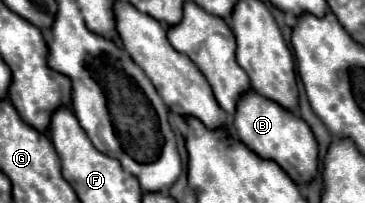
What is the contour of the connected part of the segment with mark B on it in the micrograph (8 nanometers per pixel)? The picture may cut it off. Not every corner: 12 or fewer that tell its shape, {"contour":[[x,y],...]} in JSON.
{"contour":[[260,94],[238,102],[234,134],[298,184],[318,142],[298,114]]}

